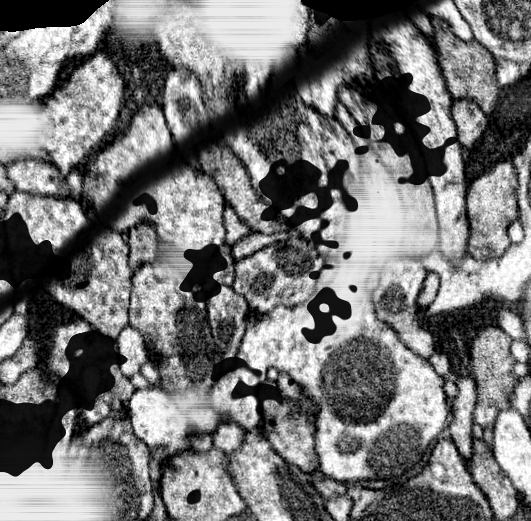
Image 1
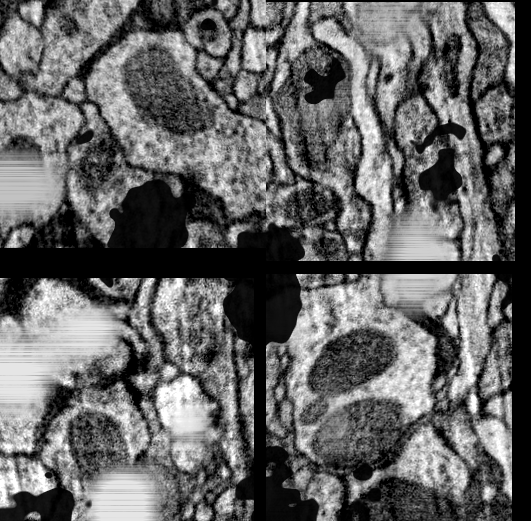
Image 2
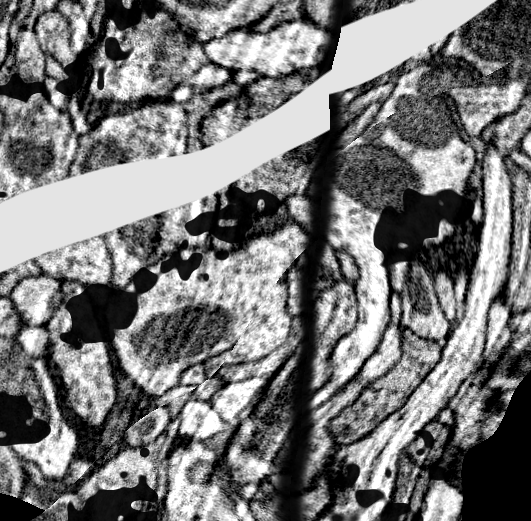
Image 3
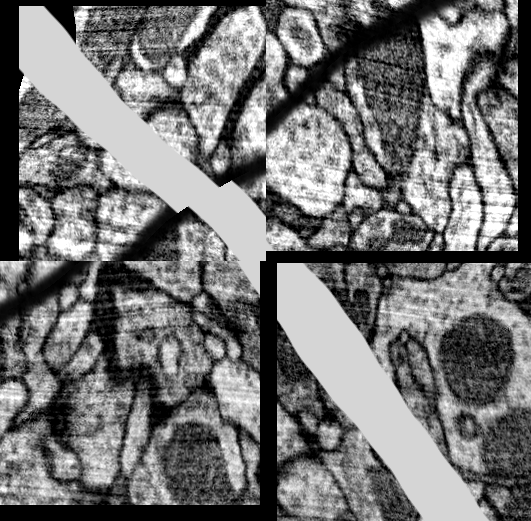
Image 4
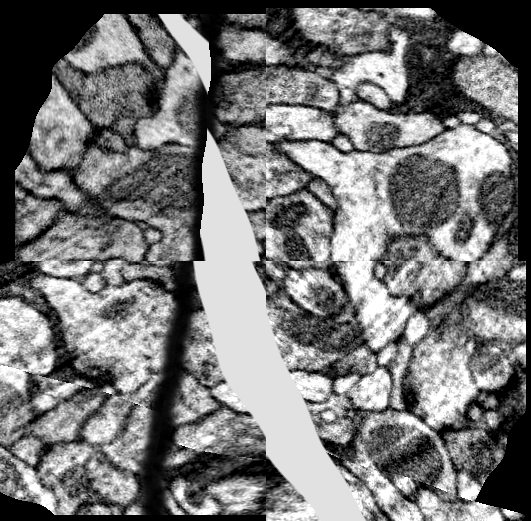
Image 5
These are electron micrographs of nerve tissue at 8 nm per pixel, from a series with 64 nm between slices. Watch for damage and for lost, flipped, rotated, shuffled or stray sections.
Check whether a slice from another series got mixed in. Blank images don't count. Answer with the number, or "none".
none

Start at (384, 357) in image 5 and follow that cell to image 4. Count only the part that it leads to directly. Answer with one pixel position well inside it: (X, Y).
(310, 423)

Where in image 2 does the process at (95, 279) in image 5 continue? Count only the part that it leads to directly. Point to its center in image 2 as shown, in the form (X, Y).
(208, 66)

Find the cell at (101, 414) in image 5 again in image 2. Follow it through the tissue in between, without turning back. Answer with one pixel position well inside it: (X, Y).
(18, 49)

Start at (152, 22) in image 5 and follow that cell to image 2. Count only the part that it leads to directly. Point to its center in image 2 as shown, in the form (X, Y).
(417, 32)

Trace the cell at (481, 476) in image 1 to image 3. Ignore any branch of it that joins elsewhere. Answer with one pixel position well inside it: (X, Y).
(505, 133)

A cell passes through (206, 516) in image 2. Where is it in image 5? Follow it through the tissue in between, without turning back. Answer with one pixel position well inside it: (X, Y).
(486, 400)

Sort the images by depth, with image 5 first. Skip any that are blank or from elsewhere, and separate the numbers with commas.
5, 1, 4, 3, 2

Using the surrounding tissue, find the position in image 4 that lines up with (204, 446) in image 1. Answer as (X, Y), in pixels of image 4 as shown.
(313, 446)

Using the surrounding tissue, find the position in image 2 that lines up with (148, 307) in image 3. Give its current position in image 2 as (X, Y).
(126, 105)

